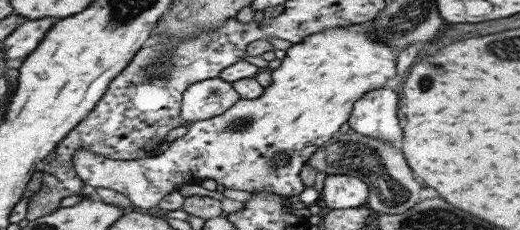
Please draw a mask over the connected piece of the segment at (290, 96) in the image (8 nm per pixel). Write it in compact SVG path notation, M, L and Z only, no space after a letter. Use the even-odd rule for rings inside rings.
M369 21L328 28L306 36L298 44L292 43L285 50L280 65L271 71L270 85L263 88L258 98L239 98L222 114L189 123L185 135L169 142L161 154L132 160L110 160L94 155L86 148L78 148L73 155L75 174L84 185L115 191L138 208L154 208L168 193L177 191L177 187L200 184L205 179L213 180L220 189L297 197L304 189L298 178L302 166L322 143L330 140L332 134L347 122L354 101L370 89L384 87L387 80L396 76L397 49L386 46L384 42L374 42L370 27ZM277 155L287 157L283 166L273 164Z

